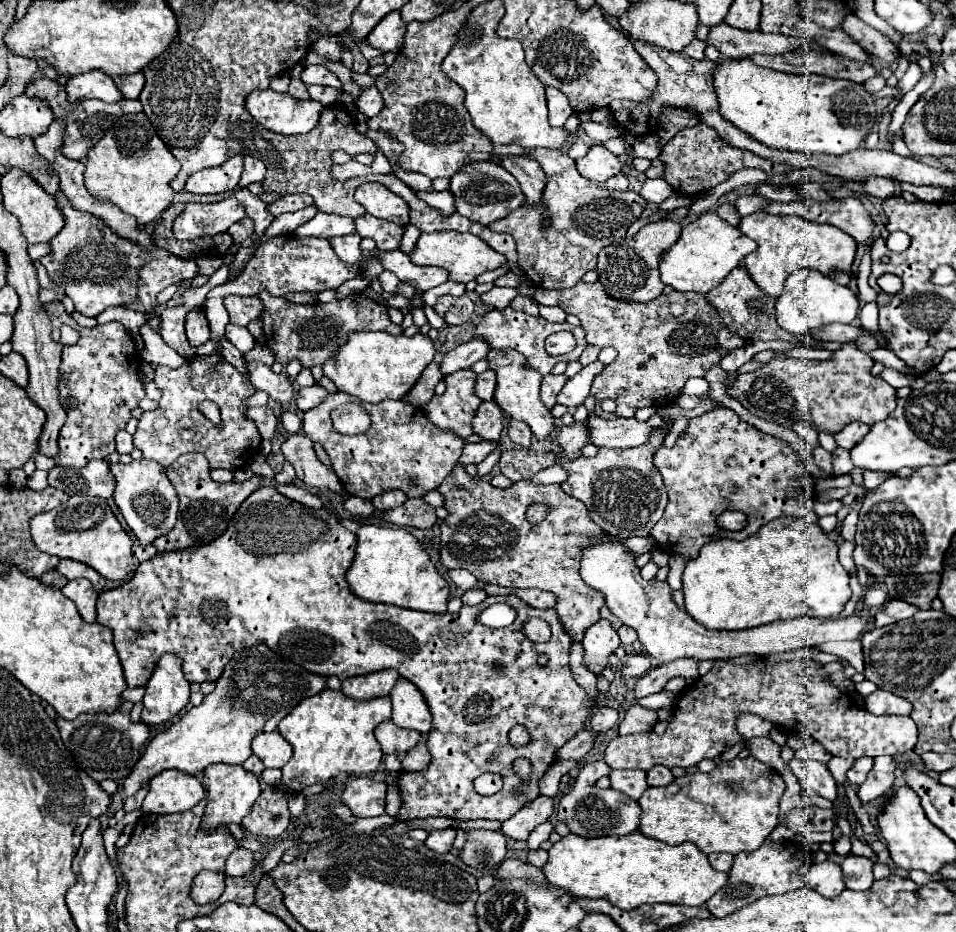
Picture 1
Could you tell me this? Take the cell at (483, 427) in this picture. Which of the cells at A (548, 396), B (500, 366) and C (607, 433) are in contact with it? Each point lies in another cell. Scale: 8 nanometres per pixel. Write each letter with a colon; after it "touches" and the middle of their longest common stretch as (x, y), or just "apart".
A: apart
B: touches (500, 407)
C: apart

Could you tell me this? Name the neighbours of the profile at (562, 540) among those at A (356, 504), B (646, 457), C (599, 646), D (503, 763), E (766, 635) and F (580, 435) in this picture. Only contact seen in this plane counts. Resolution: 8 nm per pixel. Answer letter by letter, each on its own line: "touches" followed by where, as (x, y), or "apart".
A: apart
B: touches (590, 516)
C: touches (586, 628)
D: touches (562, 625)
E: touches (582, 577)
F: apart

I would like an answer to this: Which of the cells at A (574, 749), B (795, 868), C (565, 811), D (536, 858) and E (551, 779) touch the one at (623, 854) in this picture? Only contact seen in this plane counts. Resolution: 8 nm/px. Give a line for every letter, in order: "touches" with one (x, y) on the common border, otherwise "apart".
A: apart
B: touches (718, 889)
C: touches (604, 835)
D: touches (548, 859)
E: apart

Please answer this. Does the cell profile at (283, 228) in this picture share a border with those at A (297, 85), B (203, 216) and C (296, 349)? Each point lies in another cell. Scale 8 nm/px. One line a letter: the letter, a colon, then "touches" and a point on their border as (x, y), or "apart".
A: apart
B: apart
C: apart

